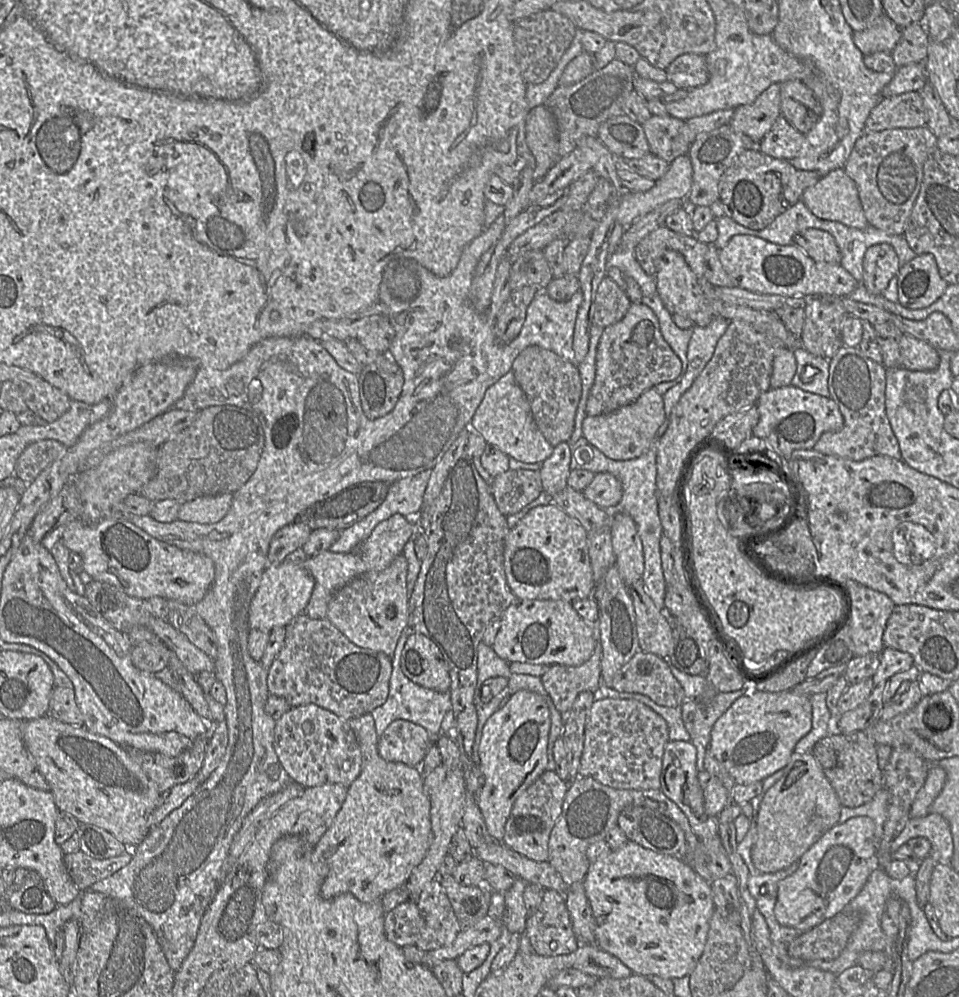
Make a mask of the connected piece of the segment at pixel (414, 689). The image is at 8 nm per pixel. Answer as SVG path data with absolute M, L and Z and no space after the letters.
M393 654L390 655L392 659L392 673L389 681L389 694L385 703L377 708L375 708L370 715L373 717L375 722L375 730L379 736L383 734L385 729L396 720L405 720L412 722L418 726L424 728L433 744L436 744L442 731L441 731L441 723L445 716L445 714L452 709L452 704L450 700L450 695L448 692L441 693L436 692L427 688L423 688L412 683L402 672L400 666L400 660L397 658L393 658Z

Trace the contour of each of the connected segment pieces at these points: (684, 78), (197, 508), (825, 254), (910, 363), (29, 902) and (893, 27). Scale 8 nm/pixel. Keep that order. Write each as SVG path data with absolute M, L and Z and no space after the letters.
M683 54L673 60L665 69L667 80L677 89L692 89L708 81L708 69L705 56Z
M232 493L197 497L181 503L177 519L200 524L216 523L227 514L232 500Z
M806 228L794 236L793 243L816 262L840 264L839 248L833 236L826 231Z
M902 335L900 342L900 365L911 371L932 371L940 362L940 352L923 340Z
M16 868L14 881L8 888L7 902L26 914L48 914L57 904L49 896L40 875L28 868Z
M884 13L867 29L853 32L854 45L866 56L876 52L892 53L901 29Z

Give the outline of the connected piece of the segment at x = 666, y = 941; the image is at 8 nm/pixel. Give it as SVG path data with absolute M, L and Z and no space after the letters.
M628 840L604 858L591 862L583 883L592 908L597 948L617 957L638 975L666 979L690 975L703 953L710 919L715 912L710 881L705 881L684 860Z

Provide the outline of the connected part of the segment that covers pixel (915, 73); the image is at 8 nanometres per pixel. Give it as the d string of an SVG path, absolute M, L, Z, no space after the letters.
M924 63L908 64L896 68L891 81L882 91L882 98L906 92L919 92L926 81L926 69Z

